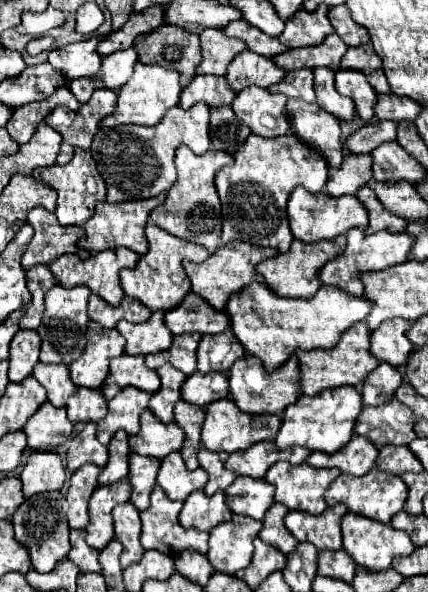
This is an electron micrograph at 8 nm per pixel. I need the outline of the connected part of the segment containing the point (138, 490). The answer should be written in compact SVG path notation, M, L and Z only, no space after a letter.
M141 454L129 456L129 480L133 486L131 502L141 512L149 508L149 494L155 486L159 466L161 466L161 462L157 458L149 458L149 456L141 456Z

